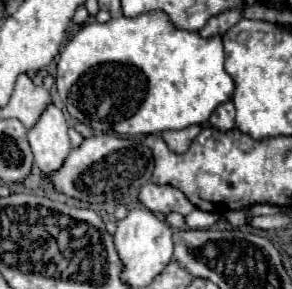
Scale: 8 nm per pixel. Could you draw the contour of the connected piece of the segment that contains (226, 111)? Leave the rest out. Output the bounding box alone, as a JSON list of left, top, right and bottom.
[210,102,234,132]

